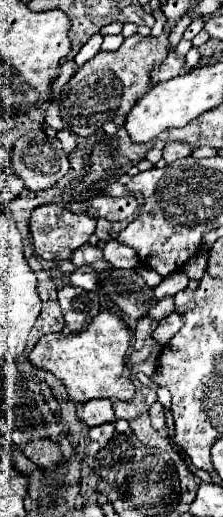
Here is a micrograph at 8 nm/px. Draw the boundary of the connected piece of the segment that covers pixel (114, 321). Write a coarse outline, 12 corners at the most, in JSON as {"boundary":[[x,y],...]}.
{"boundary":[[101,312],[81,334],[47,334],[29,362],[73,402],[131,402],[133,332]]}

